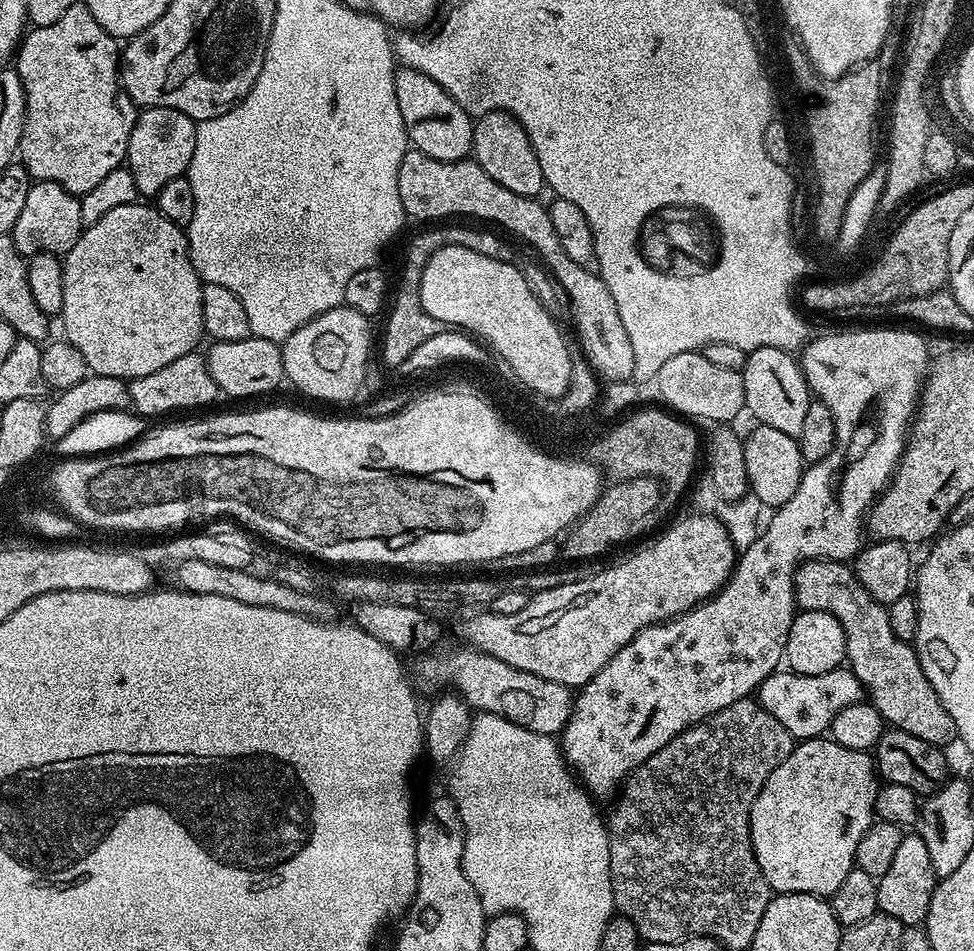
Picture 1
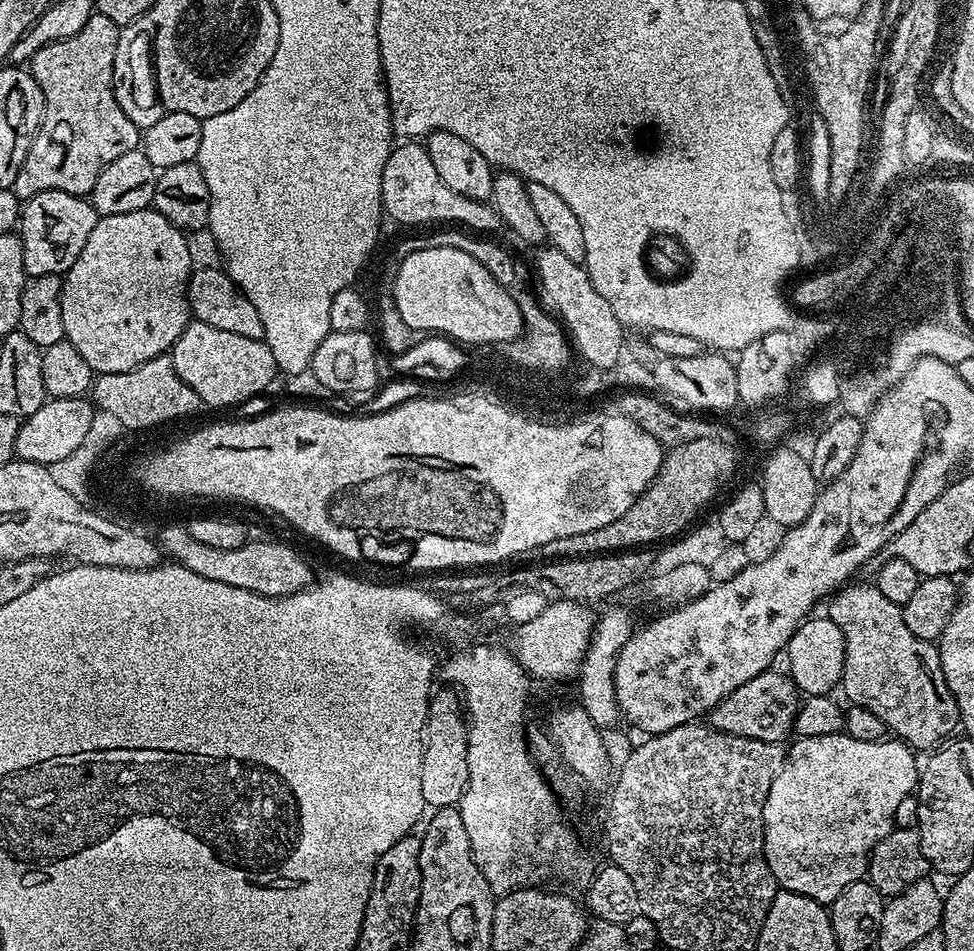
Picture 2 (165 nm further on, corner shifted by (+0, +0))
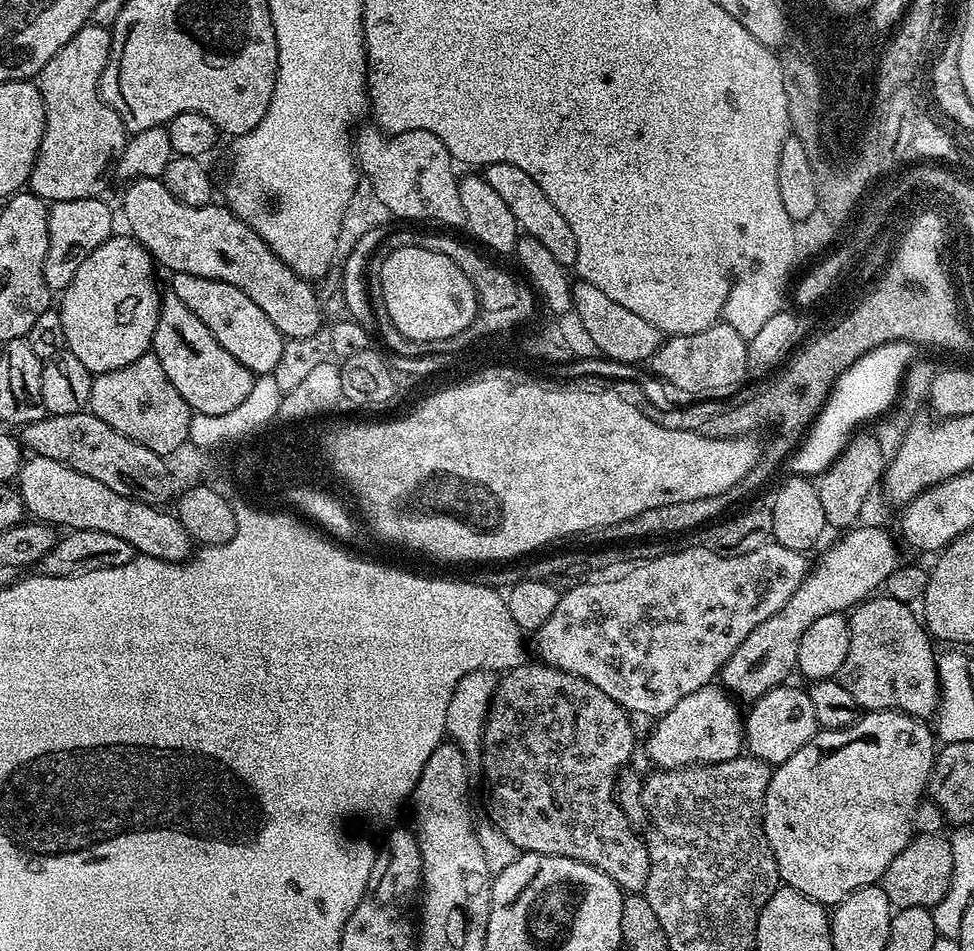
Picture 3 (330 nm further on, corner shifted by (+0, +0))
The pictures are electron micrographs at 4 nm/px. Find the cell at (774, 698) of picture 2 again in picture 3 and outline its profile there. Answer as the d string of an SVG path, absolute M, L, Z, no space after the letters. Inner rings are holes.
M715 683L686 694L674 710L659 717L648 736L648 756L657 769L687 768L690 764L726 762L745 751L744 721L741 705Z

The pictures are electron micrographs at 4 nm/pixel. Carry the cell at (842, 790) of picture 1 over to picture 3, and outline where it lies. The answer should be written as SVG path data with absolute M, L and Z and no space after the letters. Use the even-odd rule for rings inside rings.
M865 711L860 719L855 720L850 726L817 731L816 736L810 738L810 742L806 742L806 746L802 746L802 750L798 750L798 754L790 754L790 758L786 758L786 762L773 767L772 777L764 799L764 833L776 859L780 879L787 887L798 890L815 904L835 906L841 904L854 890L876 886L883 881L886 866L890 866L890 862L894 862L894 858L898 858L898 854L902 854L904 847L912 841L914 810L921 800L925 799L928 780L932 776L932 764L936 761L938 740L933 729L929 725L927 728L924 724L927 723L923 719L908 716L905 712Z

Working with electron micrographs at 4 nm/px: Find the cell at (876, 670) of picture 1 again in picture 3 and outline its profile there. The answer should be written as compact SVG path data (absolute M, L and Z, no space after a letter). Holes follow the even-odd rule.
M876 594L867 600L863 600L861 604L857 604L851 609L848 616L848 629L850 630L850 650L846 650L846 662L842 666L839 674L839 682L842 686L846 686L846 690L850 690L850 694L854 694L854 702L860 704L861 709L870 712L905 712L908 716L917 718L935 717L937 708L940 707L940 679L936 673L936 661L938 659L937 649L932 649L934 645L933 637L929 636L928 629L924 627L921 617L912 613L913 609L909 605L898 602L894 598L890 598L886 594Z

